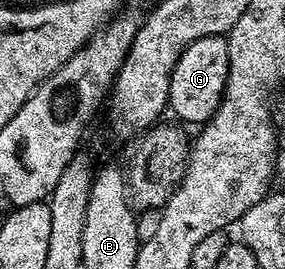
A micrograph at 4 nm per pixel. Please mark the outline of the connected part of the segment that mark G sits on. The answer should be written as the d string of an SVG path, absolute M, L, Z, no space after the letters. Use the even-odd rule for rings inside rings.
M224 35L199 38L199 42L191 42L187 50L175 62L175 70L171 74L171 90L169 91L168 111L174 112L181 120L200 126L210 120L223 98L223 90L227 86L228 39Z

